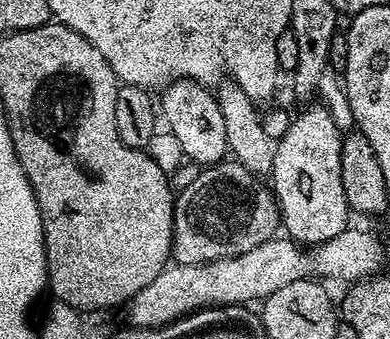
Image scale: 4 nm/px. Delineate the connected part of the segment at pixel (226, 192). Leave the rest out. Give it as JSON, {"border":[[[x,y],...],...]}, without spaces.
{"border":[[[238,161],[214,163],[202,170],[193,185],[179,192],[180,206],[181,203],[185,206],[189,216],[185,219],[185,228],[182,231],[180,228],[173,240],[172,258],[178,264],[204,264],[217,260],[218,252],[205,251],[205,227],[225,242],[226,256],[242,255],[274,238],[279,231],[279,208],[272,190],[268,186],[261,187],[261,183],[260,178],[250,174]]]}

